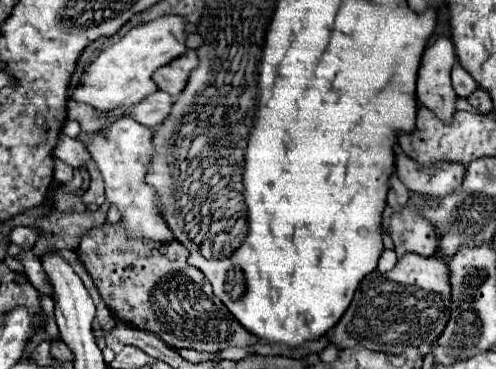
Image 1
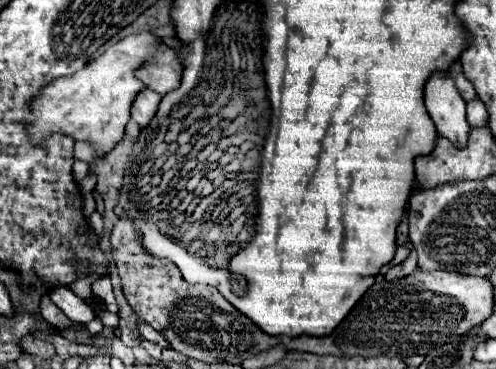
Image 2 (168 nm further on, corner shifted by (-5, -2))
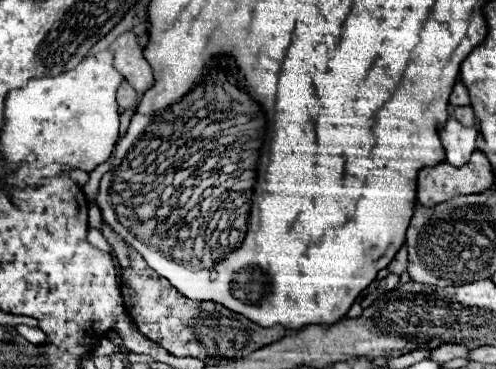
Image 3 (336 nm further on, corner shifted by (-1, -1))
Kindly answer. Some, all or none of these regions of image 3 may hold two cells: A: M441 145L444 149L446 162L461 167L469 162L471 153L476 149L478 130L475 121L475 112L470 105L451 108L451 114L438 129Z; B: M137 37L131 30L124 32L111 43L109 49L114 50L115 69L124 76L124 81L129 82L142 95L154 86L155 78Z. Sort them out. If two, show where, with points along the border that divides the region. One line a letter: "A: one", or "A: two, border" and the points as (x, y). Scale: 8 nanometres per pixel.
A: two, border (451, 113), (464, 125), (475, 127)
B: one

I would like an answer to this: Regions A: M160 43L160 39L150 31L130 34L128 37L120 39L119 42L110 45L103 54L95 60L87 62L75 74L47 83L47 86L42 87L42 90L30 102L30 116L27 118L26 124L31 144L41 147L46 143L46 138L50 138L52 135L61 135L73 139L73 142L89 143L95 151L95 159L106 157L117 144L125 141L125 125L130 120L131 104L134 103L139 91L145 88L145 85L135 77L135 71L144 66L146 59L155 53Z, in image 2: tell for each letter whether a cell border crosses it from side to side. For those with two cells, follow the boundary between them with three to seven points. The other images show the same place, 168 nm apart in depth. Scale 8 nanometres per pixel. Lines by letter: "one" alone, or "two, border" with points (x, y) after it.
A: one

